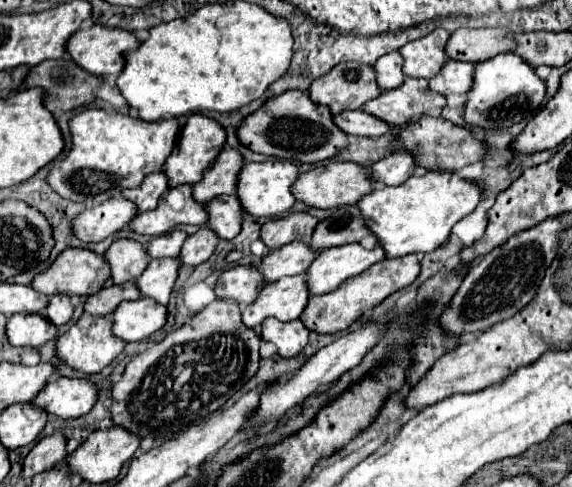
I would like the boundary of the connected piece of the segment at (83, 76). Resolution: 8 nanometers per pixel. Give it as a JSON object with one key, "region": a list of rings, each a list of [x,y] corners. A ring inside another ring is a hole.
{"region":[[[62,57],[58,61],[44,61],[42,65],[36,65],[28,71],[24,83],[18,89],[42,89],[44,91],[44,107],[52,113],[64,113],[64,111],[72,111],[78,107],[84,107],[88,103],[94,101],[94,89],[100,85],[100,77],[94,77],[90,73],[86,73],[84,69],[80,69],[78,65],[74,65],[74,61],[70,61],[70,57]]]}

